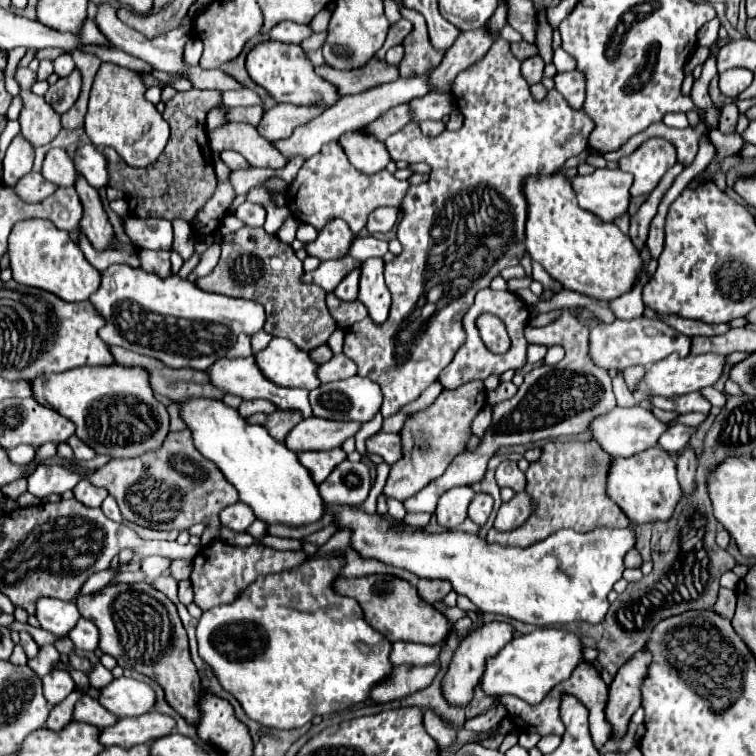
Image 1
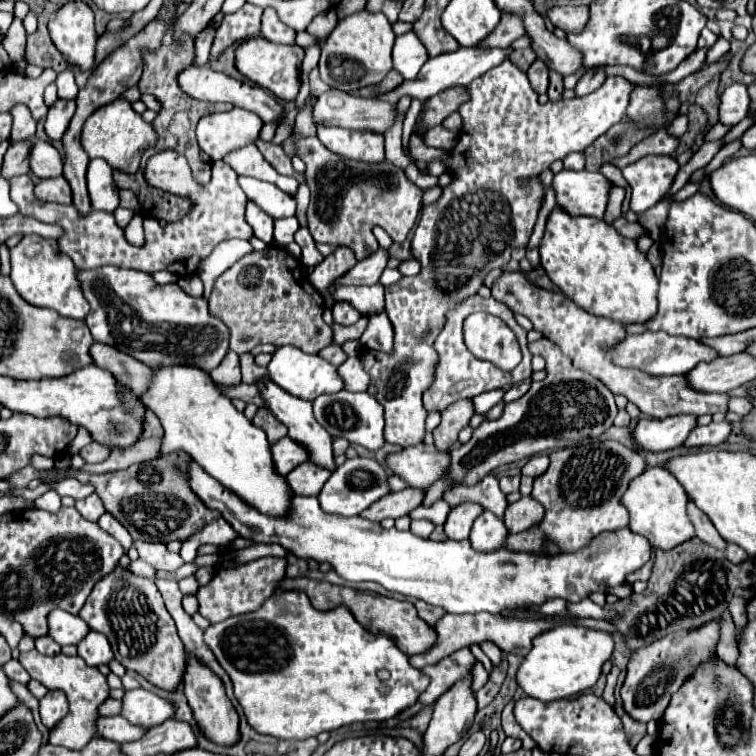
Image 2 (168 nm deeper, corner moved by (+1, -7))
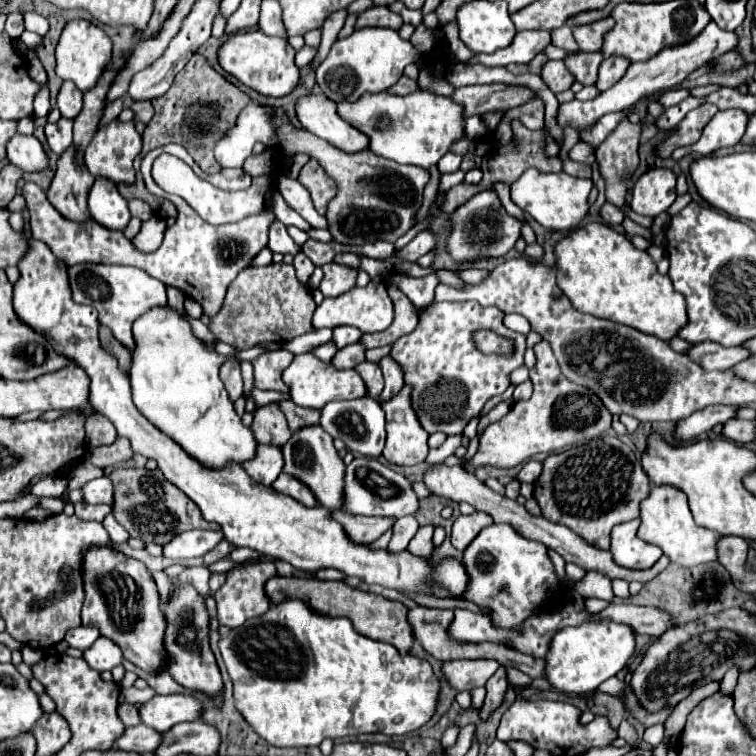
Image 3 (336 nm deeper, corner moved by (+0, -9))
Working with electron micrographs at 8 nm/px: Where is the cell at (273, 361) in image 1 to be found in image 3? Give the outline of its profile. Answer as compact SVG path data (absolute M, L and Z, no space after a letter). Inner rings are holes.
M297 354L293 362L283 370L283 382L289 386L289 396L295 404L321 410L331 400L351 400L365 396L365 386L355 370L339 370L331 362L323 362L313 354Z

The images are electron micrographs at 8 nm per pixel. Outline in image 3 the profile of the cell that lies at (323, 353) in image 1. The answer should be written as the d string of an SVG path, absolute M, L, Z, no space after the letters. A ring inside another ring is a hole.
M347 344L337 350L331 364L335 364L337 368L353 368L363 360L365 360L365 348L361 344Z

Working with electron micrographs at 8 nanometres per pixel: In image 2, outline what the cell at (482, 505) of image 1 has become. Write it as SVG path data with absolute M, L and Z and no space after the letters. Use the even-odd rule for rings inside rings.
M484 512L476 518L472 532L470 532L470 544L476 552L494 552L498 548L506 546L508 528L502 518L494 516L492 512Z

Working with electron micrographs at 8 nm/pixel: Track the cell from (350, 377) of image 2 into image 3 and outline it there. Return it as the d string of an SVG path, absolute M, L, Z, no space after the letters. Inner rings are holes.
M361 362L353 370L363 378L365 386L367 386L367 396L379 398L379 394L383 390L383 374L381 374L379 366L373 362Z

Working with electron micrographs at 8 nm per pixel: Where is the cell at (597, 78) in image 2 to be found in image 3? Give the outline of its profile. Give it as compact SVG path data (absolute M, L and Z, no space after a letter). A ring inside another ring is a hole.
M607 58L601 62L599 66L599 76L597 76L597 82L593 84L599 92L611 88L621 76L623 76L623 70L627 70L631 62L627 62L625 58Z

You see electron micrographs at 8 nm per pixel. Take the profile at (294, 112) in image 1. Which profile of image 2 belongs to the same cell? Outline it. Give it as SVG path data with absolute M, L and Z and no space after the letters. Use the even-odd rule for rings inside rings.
M340 90L324 92L314 106L314 122L348 130L370 130L376 134L384 134L396 122L396 116L396 104L376 96L360 98Z

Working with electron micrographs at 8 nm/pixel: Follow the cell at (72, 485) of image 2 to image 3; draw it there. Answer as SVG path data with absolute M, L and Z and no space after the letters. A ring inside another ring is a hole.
M107 476L89 480L83 488L83 500L87 504L111 504L111 480Z

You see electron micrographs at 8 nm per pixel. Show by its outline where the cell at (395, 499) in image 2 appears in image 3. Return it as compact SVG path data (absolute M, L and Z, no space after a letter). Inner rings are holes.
M335 510L333 512L335 518L339 518L341 526L347 530L347 534L351 534L351 538L355 538L355 542L375 542L385 530L393 528L395 518L375 518L375 516L351 516L343 510Z

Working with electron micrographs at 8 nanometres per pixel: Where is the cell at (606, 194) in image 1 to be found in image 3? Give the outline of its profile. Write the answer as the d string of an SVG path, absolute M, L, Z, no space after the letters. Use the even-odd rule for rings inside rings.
M527 170L523 176L511 186L511 200L525 212L529 212L543 228L549 230L571 230L579 226L579 222L589 212L589 192L593 188L593 180L575 178L565 172L543 174L537 170Z

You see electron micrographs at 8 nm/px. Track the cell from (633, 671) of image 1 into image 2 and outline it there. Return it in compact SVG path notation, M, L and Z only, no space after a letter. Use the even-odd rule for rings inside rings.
M720 618L704 624L702 628L694 628L694 632L672 632L658 642L638 648L632 652L628 662L626 682L622 686L622 700L624 710L640 722L660 720L670 696L678 692L678 688L704 664L706 660L716 656L716 646L720 640Z

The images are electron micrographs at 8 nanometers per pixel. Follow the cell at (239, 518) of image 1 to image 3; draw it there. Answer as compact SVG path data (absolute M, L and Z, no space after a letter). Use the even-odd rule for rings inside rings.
M189 530L177 534L175 540L163 546L163 556L171 560L185 560L185 558L199 558L213 550L223 540L221 530Z

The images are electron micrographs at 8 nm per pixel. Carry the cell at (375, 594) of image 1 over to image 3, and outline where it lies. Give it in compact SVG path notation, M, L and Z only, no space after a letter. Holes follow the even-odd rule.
M273 576L267 586L267 596L271 602L283 602L287 598L299 598L307 606L311 606L315 612L323 616L345 616L353 622L355 630L361 632L363 636L389 642L393 644L401 654L409 654L415 642L413 628L407 620L407 608L401 602L387 600L379 594L369 594L361 592L355 588L349 588L345 582L335 582L335 580L317 580L317 578L283 578L283 576Z

